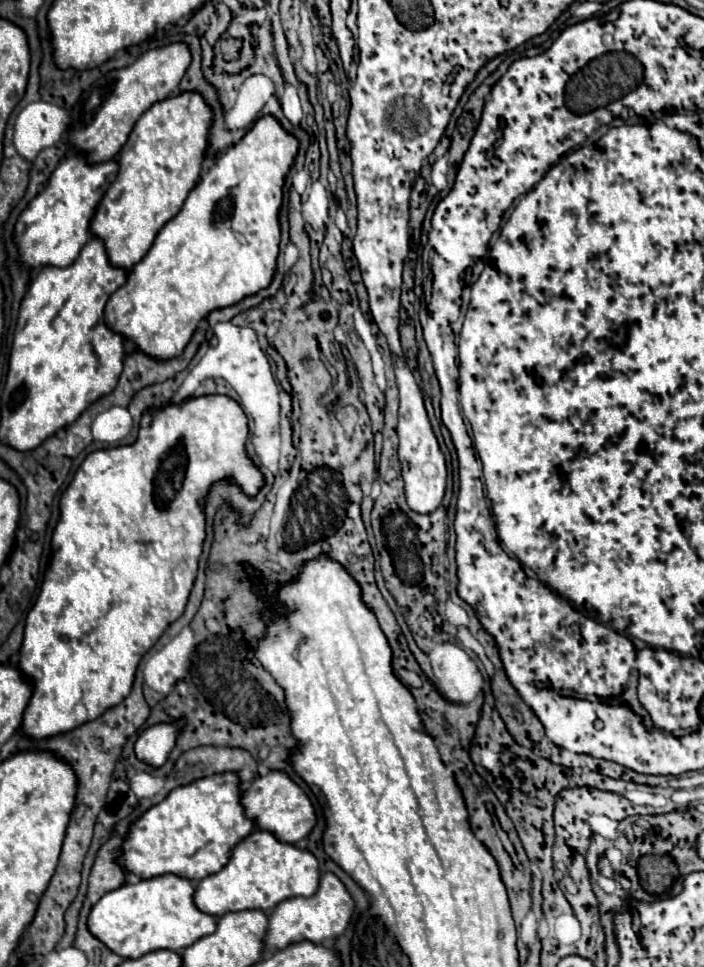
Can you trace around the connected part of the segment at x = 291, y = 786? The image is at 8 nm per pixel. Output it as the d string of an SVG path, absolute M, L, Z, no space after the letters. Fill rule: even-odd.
M269 772L265 776L257 776L251 782L251 788L241 794L241 804L247 818L251 818L261 830L271 832L277 840L285 844L295 844L303 840L315 826L313 804L285 772Z

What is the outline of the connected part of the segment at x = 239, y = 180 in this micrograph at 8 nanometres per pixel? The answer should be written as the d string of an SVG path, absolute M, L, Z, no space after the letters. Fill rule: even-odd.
M273 116L259 118L239 144L227 148L191 190L183 208L157 234L147 256L127 272L127 282L109 298L105 324L153 360L179 356L189 344L197 322L209 312L233 306L271 284L279 252L277 212L283 202L283 180L295 162L299 142Z

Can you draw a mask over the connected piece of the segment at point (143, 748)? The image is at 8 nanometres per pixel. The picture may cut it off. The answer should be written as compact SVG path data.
M179 720L173 724L157 724L157 726L151 726L145 732L141 732L139 740L135 742L137 758L155 768L165 764L171 748L175 746L177 732L181 730L183 724L185 724L185 720Z

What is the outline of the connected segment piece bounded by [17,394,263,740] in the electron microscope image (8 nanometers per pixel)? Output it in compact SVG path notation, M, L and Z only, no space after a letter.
M219 394L217 396L199 396L199 398L185 400L183 404L169 404L163 410L145 412L143 420L141 420L141 430L139 430L137 442L133 446L97 450L97 452L91 452L83 460L73 482L69 484L69 488L61 496L61 518L59 518L57 528L53 530L53 540L51 540L53 560L51 560L51 566L49 566L45 580L41 584L41 594L37 598L37 604L31 608L31 612L27 614L27 622L25 622L25 636L23 636L21 656L19 656L17 666L23 674L23 678L29 684L33 684L33 692L31 692L31 698L25 708L23 722L21 722L21 730L29 738L41 740L41 738L57 736L59 732L71 732L71 728L77 728L79 724L99 718L107 708L113 708L115 704L119 704L119 700L127 698L127 692L131 692L131 684L135 680L135 670L137 670L143 654L159 640L159 636L165 632L165 628L171 622L175 622L185 610L189 592L195 582L197 562L199 562L203 540L205 540L205 514L201 508L201 500L207 496L211 482L221 480L221 478L233 478L235 484L239 484L247 496L255 496L259 492L259 488L263 486L263 474L259 472L259 468L255 468L255 464L251 464L251 460L247 460L247 454L245 454L247 436L249 436L247 416L235 400L231 400L227 396L219 396Z

